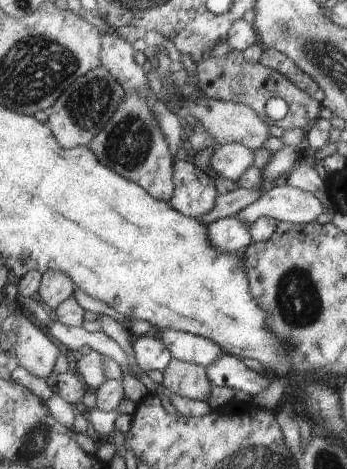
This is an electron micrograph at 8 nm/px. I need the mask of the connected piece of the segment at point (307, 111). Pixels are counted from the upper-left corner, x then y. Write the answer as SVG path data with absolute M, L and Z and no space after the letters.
M233 50L222 57L210 57L197 64L199 83L205 95L214 100L223 100L245 104L254 109L260 116L266 118L266 103L274 98L284 100L289 111L279 121L269 121L270 124L287 129L306 129L308 125L316 123L320 119L322 103L312 98L305 90L302 90L296 83L290 81L278 70L272 70L261 63L253 64L245 59L241 50Z

